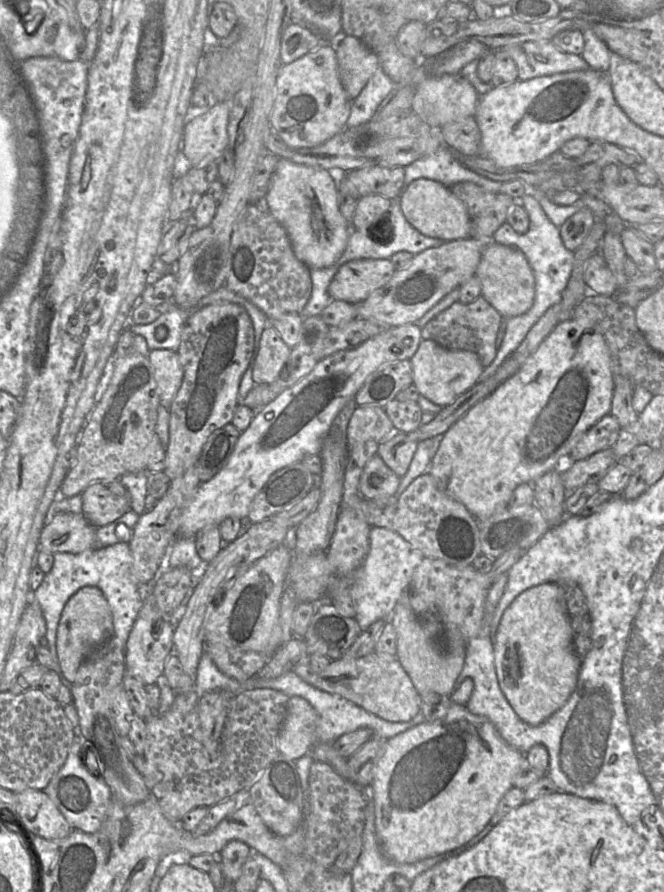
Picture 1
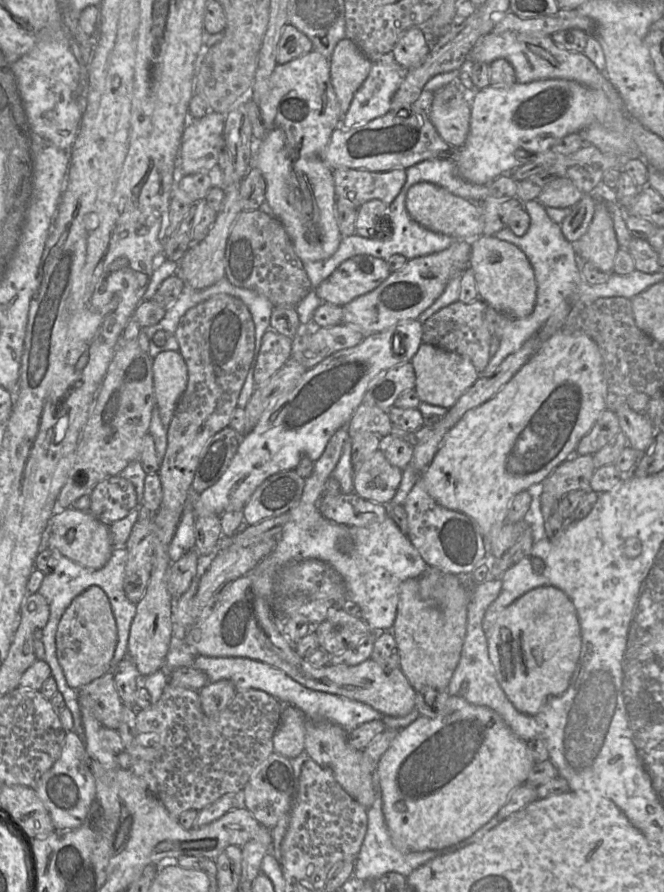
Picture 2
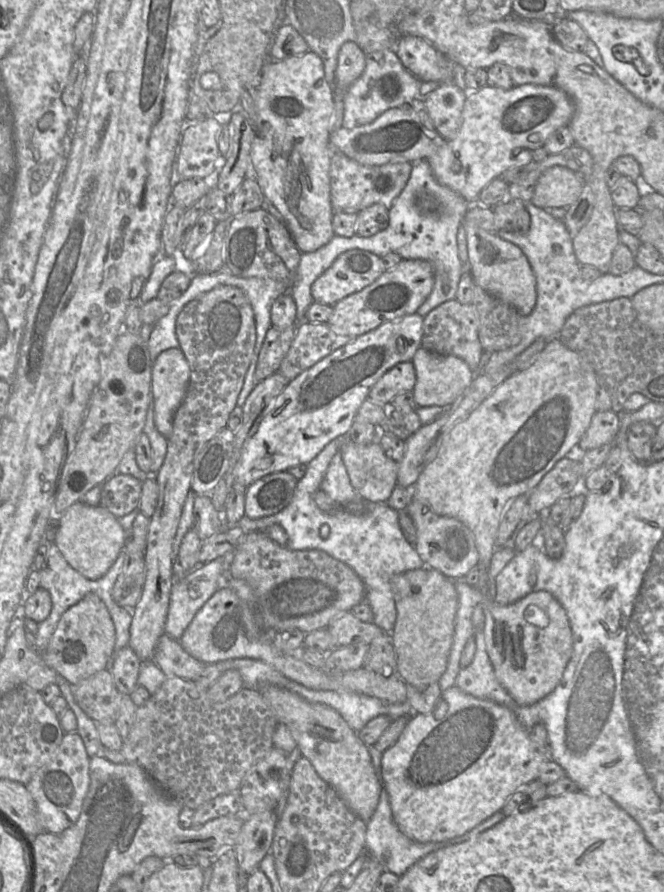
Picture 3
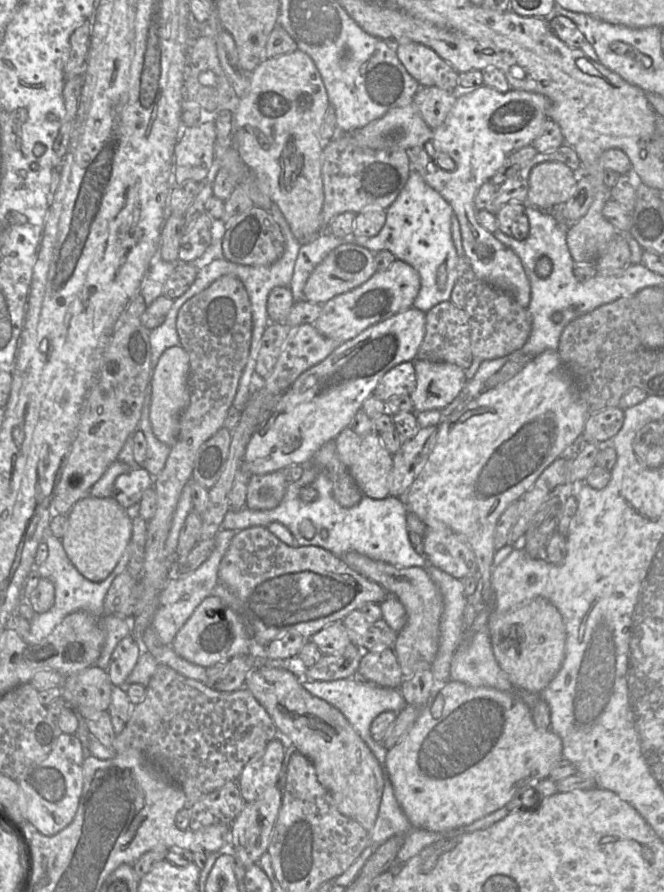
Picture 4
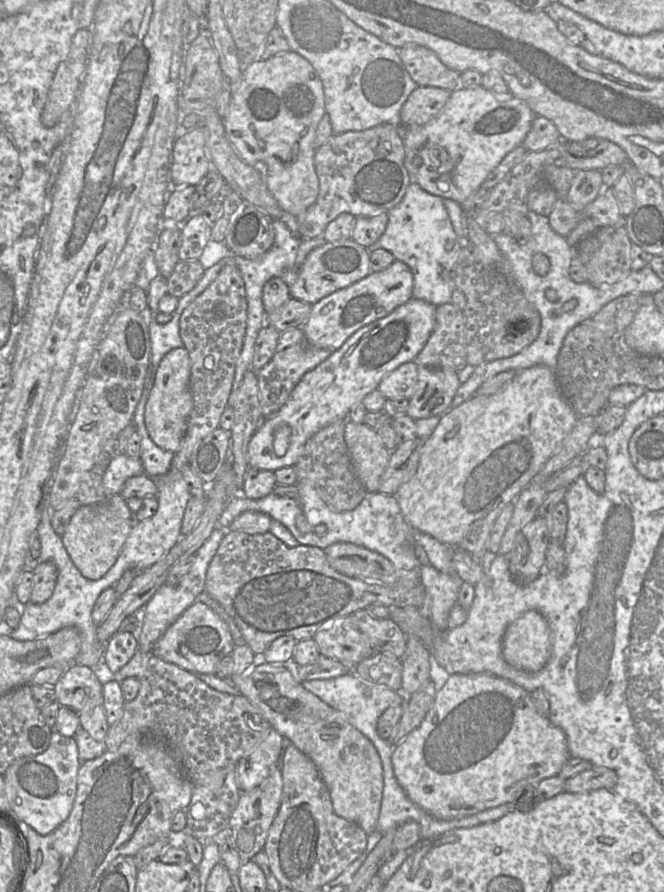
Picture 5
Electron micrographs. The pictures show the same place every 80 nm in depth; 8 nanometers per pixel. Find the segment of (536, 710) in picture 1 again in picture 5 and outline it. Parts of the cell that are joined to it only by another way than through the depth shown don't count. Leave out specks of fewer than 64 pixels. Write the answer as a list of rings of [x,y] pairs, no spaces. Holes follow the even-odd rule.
[[[529,610],[513,621],[502,639],[506,662],[528,673],[538,672],[547,664],[551,649],[549,625],[537,610]]]

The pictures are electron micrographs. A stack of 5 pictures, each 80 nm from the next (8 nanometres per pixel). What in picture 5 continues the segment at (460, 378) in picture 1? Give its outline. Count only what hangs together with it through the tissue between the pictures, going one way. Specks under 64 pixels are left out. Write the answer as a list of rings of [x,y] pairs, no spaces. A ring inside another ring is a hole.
[[[418,366],[418,382],[409,399],[406,414],[413,420],[438,416],[446,412],[461,383],[453,369]]]

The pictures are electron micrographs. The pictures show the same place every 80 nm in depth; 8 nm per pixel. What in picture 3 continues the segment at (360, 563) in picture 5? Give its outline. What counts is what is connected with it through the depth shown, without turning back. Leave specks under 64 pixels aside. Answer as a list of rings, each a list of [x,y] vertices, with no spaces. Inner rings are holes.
[[[428,567],[394,575],[390,580],[397,617],[390,633],[398,675],[406,684],[426,690],[447,668],[454,637],[458,594],[455,581]]]

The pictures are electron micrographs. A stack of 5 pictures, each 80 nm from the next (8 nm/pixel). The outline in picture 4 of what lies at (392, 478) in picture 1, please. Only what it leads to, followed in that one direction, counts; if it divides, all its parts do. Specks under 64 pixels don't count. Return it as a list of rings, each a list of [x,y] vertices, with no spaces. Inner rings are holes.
[[[346,427],[335,438],[335,443],[340,460],[364,496],[372,499],[384,499],[389,496],[388,481],[393,466],[392,455],[383,446],[376,431],[358,435],[350,427]]]

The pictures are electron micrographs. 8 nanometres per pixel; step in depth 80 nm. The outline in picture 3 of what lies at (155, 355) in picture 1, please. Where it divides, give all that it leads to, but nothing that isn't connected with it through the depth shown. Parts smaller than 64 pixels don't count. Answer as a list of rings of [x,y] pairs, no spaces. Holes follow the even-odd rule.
[[[180,347],[161,352],[153,363],[154,421],[166,439],[172,434],[174,416],[185,398],[189,376],[189,363]]]

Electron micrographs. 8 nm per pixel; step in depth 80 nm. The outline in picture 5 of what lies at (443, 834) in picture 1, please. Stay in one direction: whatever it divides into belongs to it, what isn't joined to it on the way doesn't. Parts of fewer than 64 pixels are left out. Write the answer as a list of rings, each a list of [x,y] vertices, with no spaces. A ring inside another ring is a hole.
[[[488,673],[452,674],[444,686],[436,693],[433,705],[421,724],[394,746],[391,761],[394,775],[409,799],[433,817],[453,820],[467,817],[503,804],[510,804],[516,795],[527,786],[536,786],[540,781],[556,777],[570,758],[564,732],[553,725],[548,717],[540,716],[531,700],[531,695],[522,687]]]

